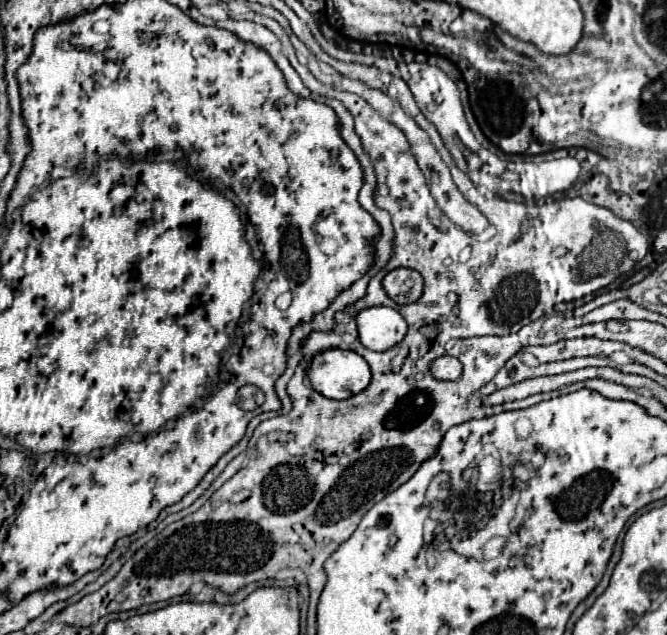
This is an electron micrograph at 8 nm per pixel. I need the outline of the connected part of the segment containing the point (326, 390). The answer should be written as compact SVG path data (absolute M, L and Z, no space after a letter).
M327 349L313 357L307 377L317 393L329 399L347 399L369 385L371 371L359 353Z

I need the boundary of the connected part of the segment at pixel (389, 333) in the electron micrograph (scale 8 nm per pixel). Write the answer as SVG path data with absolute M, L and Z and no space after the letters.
M367 307L355 315L359 341L371 351L383 351L397 345L405 333L407 323L393 307Z

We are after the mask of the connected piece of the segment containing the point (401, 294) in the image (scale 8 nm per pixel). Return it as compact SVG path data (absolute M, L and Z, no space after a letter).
M399 267L383 277L383 289L395 303L413 303L423 293L423 277L413 269Z

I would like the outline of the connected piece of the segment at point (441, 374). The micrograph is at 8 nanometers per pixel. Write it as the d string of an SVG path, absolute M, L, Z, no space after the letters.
M443 355L439 359L433 361L431 365L431 373L435 379L457 379L461 375L461 363L455 357Z

